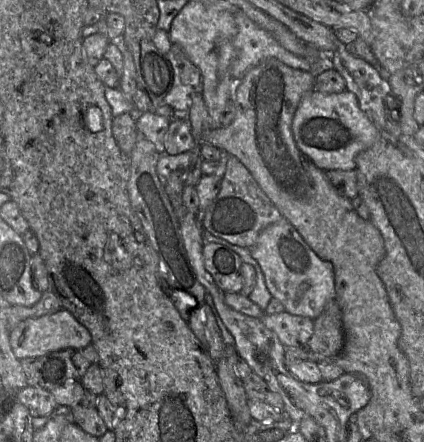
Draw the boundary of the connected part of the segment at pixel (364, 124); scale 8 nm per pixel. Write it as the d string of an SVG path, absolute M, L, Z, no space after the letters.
M315 89L307 93L294 114L291 129L298 148L323 171L354 170L356 156L381 138L349 90L325 94Z

